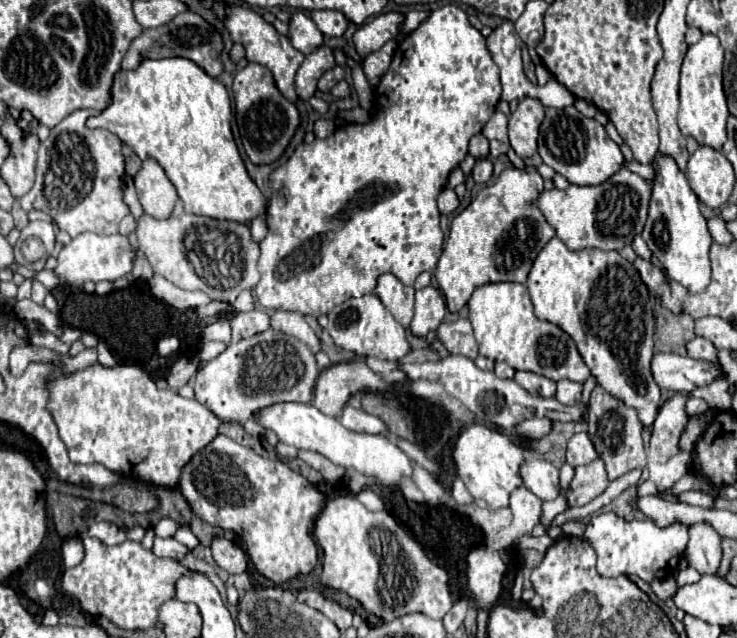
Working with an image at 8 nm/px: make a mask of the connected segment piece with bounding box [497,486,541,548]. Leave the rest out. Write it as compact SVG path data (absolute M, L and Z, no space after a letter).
M525 486L515 488L515 492L511 492L509 496L509 508L513 512L513 522L509 528L503 530L501 540L499 540L499 548L507 548L511 546L519 536L525 536L533 530L535 524L539 524L539 516L541 516L541 500L529 492Z

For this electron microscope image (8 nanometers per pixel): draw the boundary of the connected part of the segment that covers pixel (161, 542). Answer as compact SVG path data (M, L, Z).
M155 536L155 542L153 542L151 552L153 552L155 556L159 556L159 558L179 560L179 558L183 558L189 550L187 550L183 544L179 544L175 538L157 538L157 536Z

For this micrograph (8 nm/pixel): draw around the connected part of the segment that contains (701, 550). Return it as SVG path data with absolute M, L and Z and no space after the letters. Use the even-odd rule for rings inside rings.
M691 524L685 558L689 560L689 566L701 574L717 572L721 562L721 536L711 524Z

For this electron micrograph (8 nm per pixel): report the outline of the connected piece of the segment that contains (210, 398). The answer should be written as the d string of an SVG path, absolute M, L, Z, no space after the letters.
M265 330L237 344L207 362L195 376L195 398L205 404L223 422L245 424L253 412L277 402L311 402L311 394L319 376L315 354L307 344L277 330Z

